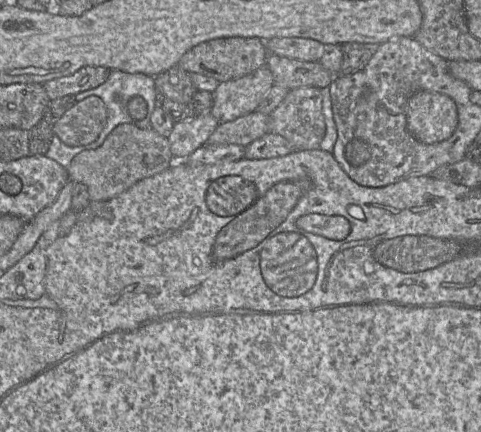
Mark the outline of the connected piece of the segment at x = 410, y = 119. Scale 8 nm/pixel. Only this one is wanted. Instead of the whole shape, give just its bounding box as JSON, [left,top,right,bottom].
[406,92,459,145]

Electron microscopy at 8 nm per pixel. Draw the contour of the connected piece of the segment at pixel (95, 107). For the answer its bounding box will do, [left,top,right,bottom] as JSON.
[53,96,107,146]

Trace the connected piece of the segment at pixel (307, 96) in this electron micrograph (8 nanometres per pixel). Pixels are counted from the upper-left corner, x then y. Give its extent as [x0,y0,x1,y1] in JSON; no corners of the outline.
[268,87,326,151]

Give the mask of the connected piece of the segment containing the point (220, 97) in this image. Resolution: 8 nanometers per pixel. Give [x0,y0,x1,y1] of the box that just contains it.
[209,64,273,123]

